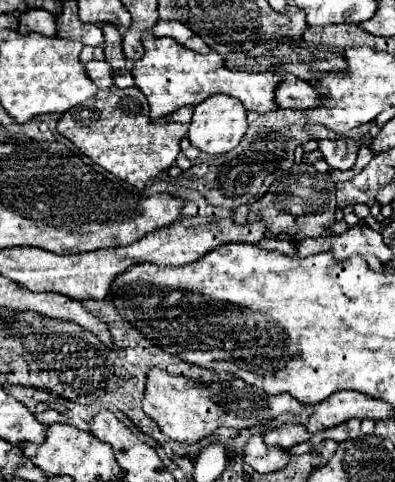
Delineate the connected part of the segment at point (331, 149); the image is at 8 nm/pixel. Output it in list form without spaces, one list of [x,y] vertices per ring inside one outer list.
[[[337,138],[337,140],[319,140],[319,150],[323,152],[325,162],[333,170],[349,170],[353,168],[357,160],[357,148],[359,144],[349,138]]]

